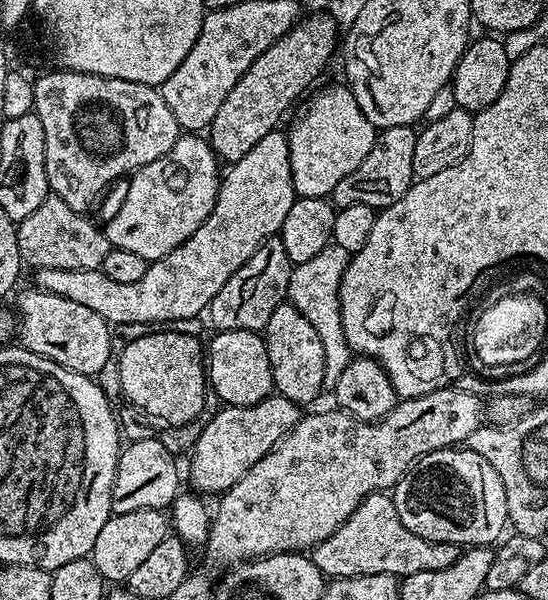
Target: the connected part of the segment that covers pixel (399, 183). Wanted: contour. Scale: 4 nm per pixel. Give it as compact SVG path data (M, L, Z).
M415 126L379 130L375 135L373 148L369 148L369 156L365 156L365 160L361 160L361 164L357 164L357 168L353 168L349 176L345 176L345 180L338 182L337 188L333 188L329 196L330 201L336 207L369 204L369 208L378 212L383 207L391 206L397 200L401 200L401 196L405 196L411 183L416 181L413 172L413 148L417 148Z

